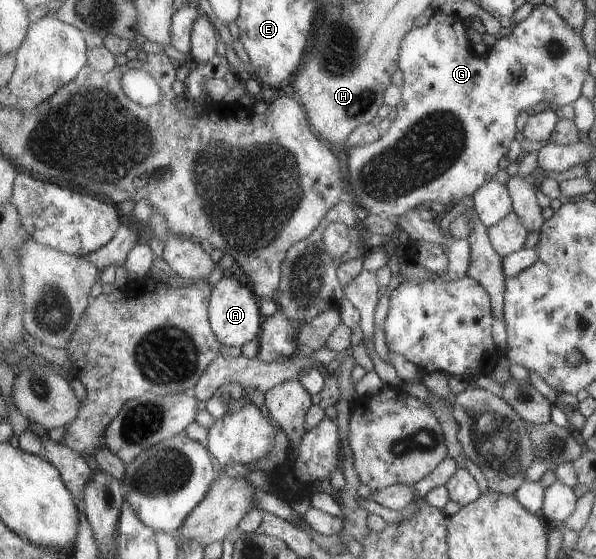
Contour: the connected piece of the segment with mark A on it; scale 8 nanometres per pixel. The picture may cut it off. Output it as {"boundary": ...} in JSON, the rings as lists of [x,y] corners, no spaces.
{"boundary":[[[225,274],[223,280],[212,291],[210,302],[210,322],[222,344],[227,346],[245,346],[261,335],[261,308],[257,296],[245,288],[245,285]]]}

